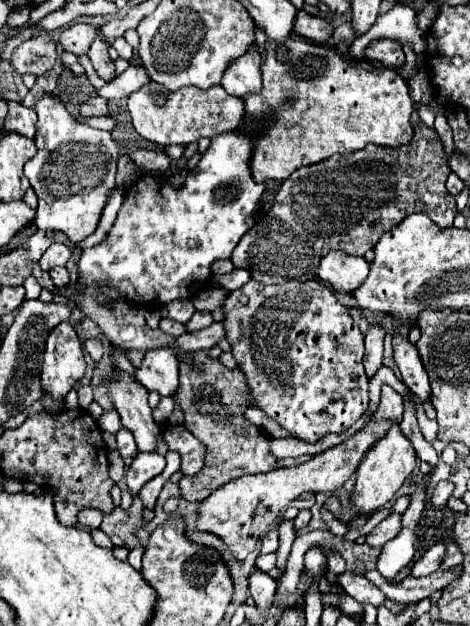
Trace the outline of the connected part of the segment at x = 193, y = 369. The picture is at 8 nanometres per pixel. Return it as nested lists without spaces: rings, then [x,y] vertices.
[[[200,349],[190,353],[190,361],[180,361],[180,385],[176,389],[176,395],[172,395],[174,405],[182,409],[184,413],[184,427],[196,435],[206,445],[206,465],[200,469],[200,473],[192,477],[184,477],[180,481],[180,493],[188,501],[204,501],[212,491],[222,487],[224,483],[238,479],[248,473],[266,473],[276,469],[276,459],[268,451],[268,437],[260,433],[254,425],[250,425],[244,419],[244,409],[250,405],[250,395],[246,387],[246,377],[240,369],[228,369],[218,359],[212,359],[208,349]]]

